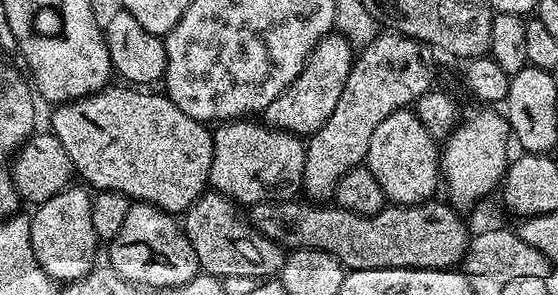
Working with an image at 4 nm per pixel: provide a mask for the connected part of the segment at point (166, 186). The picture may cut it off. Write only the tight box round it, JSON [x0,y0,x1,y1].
[51,84,214,215]

